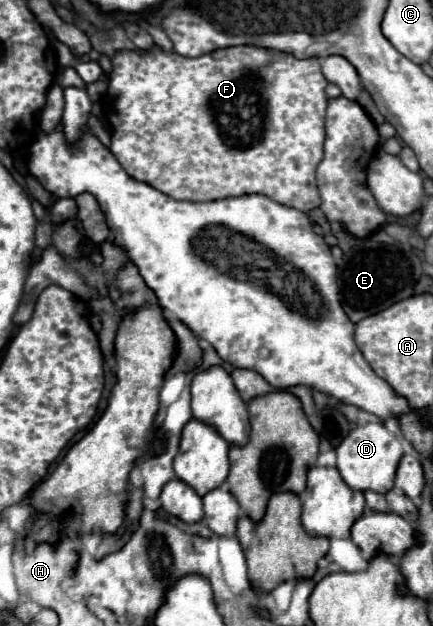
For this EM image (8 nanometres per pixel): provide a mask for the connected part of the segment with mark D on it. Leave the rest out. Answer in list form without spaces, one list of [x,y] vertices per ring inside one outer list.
[[[397,420],[384,424],[365,423],[361,427],[355,427],[337,447],[337,469],[351,489],[377,491],[385,495],[393,489],[395,471],[401,455],[412,450],[413,447],[404,439]]]

